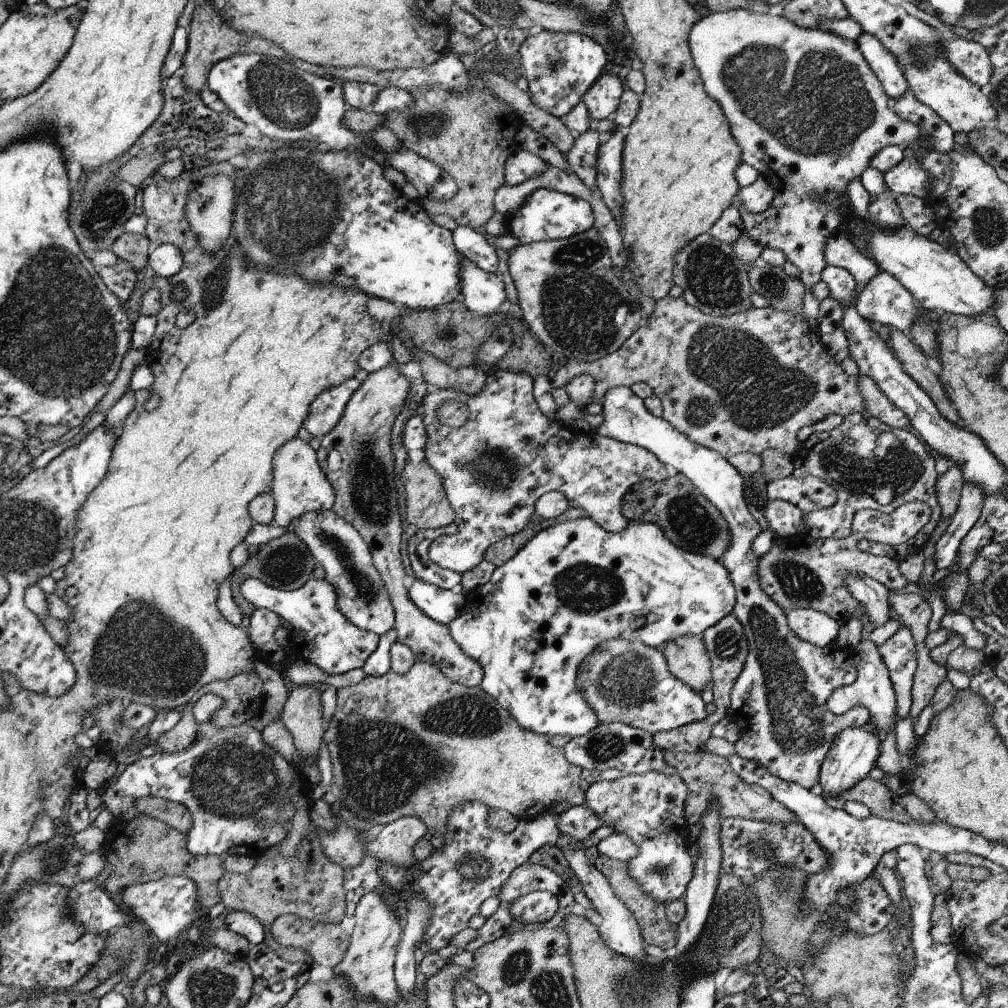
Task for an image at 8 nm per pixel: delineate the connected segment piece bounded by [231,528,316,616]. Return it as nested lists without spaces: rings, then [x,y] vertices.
[[[289,528],[288,532],[284,532],[280,538],[261,544],[255,556],[249,556],[246,564],[239,569],[234,569],[231,581],[233,600],[243,612],[243,616],[251,616],[250,614],[252,614],[254,608],[248,610],[248,600],[240,598],[240,594],[238,594],[238,587],[241,585],[241,582],[244,582],[244,579],[255,578],[281,591],[298,590],[312,578],[315,563],[316,560],[307,547],[307,544],[304,544],[304,542],[294,534],[294,531]]]

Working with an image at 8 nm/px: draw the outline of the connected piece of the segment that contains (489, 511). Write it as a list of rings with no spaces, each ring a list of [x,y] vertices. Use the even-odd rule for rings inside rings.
[[[497,370],[486,376],[482,392],[478,394],[464,394],[454,388],[438,388],[423,398],[419,408],[422,408],[422,420],[427,432],[424,459],[441,476],[445,494],[455,512],[454,523],[459,528],[458,534],[440,537],[438,543],[429,546],[430,560],[438,566],[458,574],[474,568],[484,559],[489,546],[528,526],[538,498],[550,491],[562,492],[570,508],[584,510],[606,532],[622,532],[629,522],[622,514],[622,499],[626,492],[638,482],[662,482],[671,475],[672,471],[649,450],[602,436],[596,431],[581,431],[565,421],[550,420],[544,416],[533,395],[533,382],[532,376],[526,372]],[[448,398],[466,402],[468,406],[468,420],[460,428],[444,426],[436,418],[436,410]]]

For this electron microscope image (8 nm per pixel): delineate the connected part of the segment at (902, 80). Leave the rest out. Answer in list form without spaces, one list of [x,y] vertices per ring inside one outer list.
[[[862,32],[856,43],[872,72],[880,80],[889,101],[898,100],[906,90],[909,90],[906,76],[898,60],[884,48],[882,42],[872,34]]]

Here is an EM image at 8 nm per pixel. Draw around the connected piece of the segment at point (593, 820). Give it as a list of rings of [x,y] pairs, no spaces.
[[[586,803],[566,809],[558,818],[558,830],[574,842],[584,842],[600,824],[600,818],[590,812]]]

